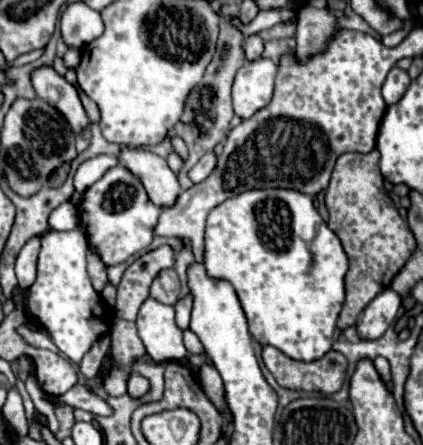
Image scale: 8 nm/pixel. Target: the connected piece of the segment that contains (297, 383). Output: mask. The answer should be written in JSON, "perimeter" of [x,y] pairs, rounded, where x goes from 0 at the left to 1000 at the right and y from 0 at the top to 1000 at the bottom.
{"perimeter":[[[624,778],[619,782],[619,809],[629,818],[629,827],[643,836],[643,845],[652,849],[652,858],[667,872],[681,876],[719,876],[719,881],[761,881],[761,885],[790,885],[809,872],[813,849],[818,849],[818,827],[823,813],[804,791],[775,791],[766,804],[742,809],[742,813],[704,813],[681,804],[676,796],[667,796],[657,782],[648,778]]]}

